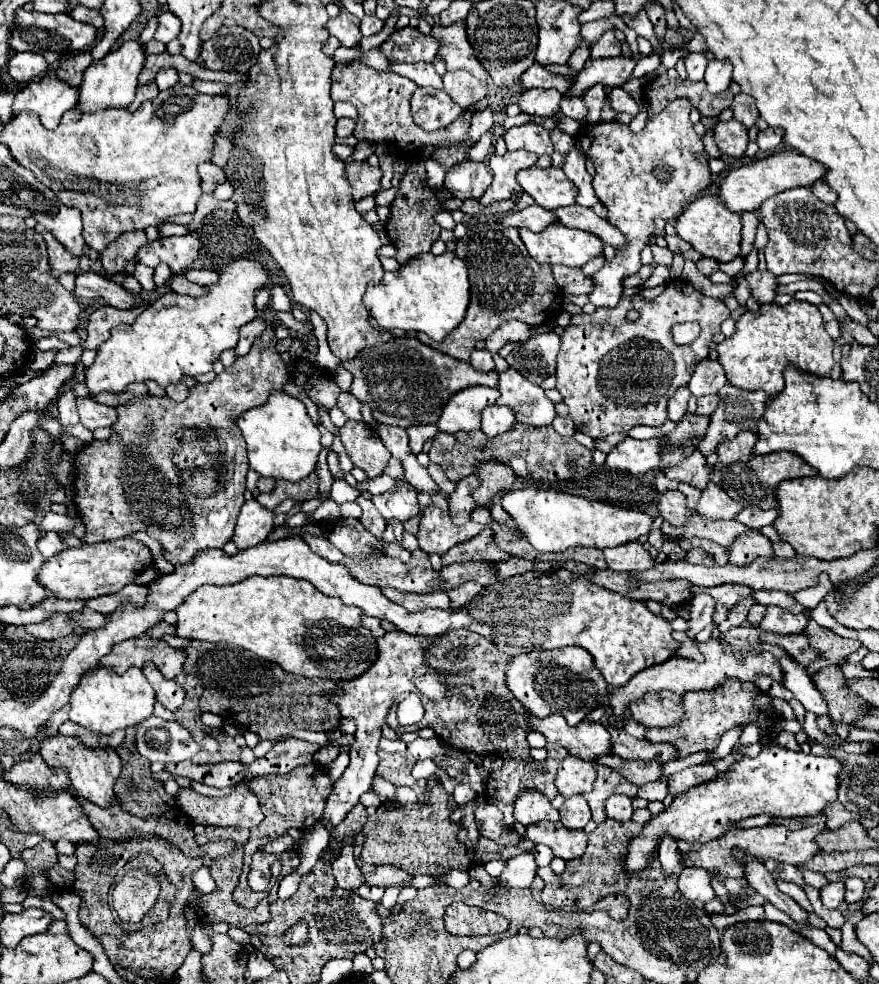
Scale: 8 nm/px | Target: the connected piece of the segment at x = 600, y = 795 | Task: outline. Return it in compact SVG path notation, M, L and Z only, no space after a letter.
M596 766L598 770L598 778L594 782L592 792L584 794L590 810L592 810L592 820L596 824L602 824L606 820L606 810L604 810L604 802L610 794L630 794L636 796L638 788L634 784L628 784L628 780L624 780L624 776L620 776L614 768L608 766Z

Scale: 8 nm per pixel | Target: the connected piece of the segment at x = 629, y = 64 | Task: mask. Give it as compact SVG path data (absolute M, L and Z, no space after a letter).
M618 56L618 58L604 58L604 60L588 60L578 74L578 80L574 82L572 90L568 92L570 96L582 96L584 90L588 90L594 84L604 84L604 86L622 86L632 78L636 60L628 56Z

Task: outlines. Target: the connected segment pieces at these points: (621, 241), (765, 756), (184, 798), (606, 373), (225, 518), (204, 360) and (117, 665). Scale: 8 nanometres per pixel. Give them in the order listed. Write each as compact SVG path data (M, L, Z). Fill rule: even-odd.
M574 204L574 206L568 206L568 208L556 208L556 210L552 210L552 214L556 216L558 224L590 232L590 234L602 238L606 244L610 244L614 248L620 248L620 246L626 244L624 234L620 230L616 230L614 226L610 226L606 220L598 218L590 208Z
M768 744L756 758L744 756L724 774L716 776L716 780L698 784L696 788L690 788L682 796L674 798L674 802L662 814L654 816L644 826L642 834L630 842L630 852L624 866L630 872L646 868L652 858L652 850L660 846L664 832L676 840L708 842L732 830L732 824L758 814L774 814L778 818L818 816L830 802L836 800L838 772L840 762L832 756L792 752L778 744Z
M248 780L238 782L232 788L232 794L224 796L224 798L208 798L202 796L198 792L194 792L192 788L184 788L180 790L178 796L178 804L184 810L184 814L190 818L192 824L204 824L204 826L232 826L232 828L254 828L264 820L264 814L260 810L258 798L250 792L248 788Z
M684 280L668 282L664 292L654 302L646 302L640 296L624 296L614 310L598 308L594 314L572 316L570 326L562 336L562 348L558 354L556 390L562 394L564 404L570 408L570 416L576 428L590 438L606 438L618 432L626 434L638 424L662 426L668 420L668 400L680 386L690 382L696 364L708 356L712 336L720 332L720 324L726 318L730 318L730 310L724 300L702 296ZM628 310L638 310L640 318L636 322L628 322ZM678 322L698 322L702 328L700 336L686 346L678 346L672 340L672 326Z
M268 328L252 344L252 350L246 356L236 358L236 362L224 368L210 384L192 386L190 396L184 402L148 394L144 400L132 400L116 408L118 414L130 414L130 424L116 420L114 434L110 434L108 440L86 444L74 456L74 502L86 528L86 534L80 540L96 544L124 538L132 532L146 532L162 544L164 558L174 566L190 564L202 550L224 548L224 544L232 540L236 516L244 504L248 472L246 442L236 426L236 418L246 410L262 406L268 394L272 390L282 390L288 380L294 380L296 386L306 390L316 406L330 408L336 404L336 396L340 394L340 388L332 378L320 374L320 370L308 366L306 362L296 362L294 366L284 364L276 352L274 330Z
M240 258L230 264L220 264L214 268L220 278L216 284L208 286L208 292L204 296L192 298L176 292L162 294L148 310L144 310L134 324L122 324L112 330L110 340L106 340L96 354L96 360L90 368L86 368L86 386L90 394L100 394L104 390L114 390L120 392L124 390L130 382L146 382L146 380L156 380L162 388L166 388L172 382L180 382L184 374L198 376L204 372L212 370L212 364L218 360L222 350L236 348L238 340L238 330L252 322L256 318L256 306L254 298L260 288L270 288L270 270L266 264L254 260L254 258Z
M144 634L114 646L109 654L100 659L100 664L106 664L117 674L122 674L132 666L144 666L146 662L154 662L166 678L176 678L182 672L184 660L184 650L176 650L160 638Z

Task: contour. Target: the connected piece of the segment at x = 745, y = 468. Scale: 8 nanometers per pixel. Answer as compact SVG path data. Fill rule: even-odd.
M742 432L730 442L720 442L716 448L718 462L710 474L710 480L716 482L724 492L730 494L732 500L740 500L744 506L756 506L756 508L776 508L776 488L782 480L788 478L804 478L810 474L818 474L812 466L808 466L800 456L792 452L772 452L764 456L756 456L752 452L752 444L756 442L754 432Z

